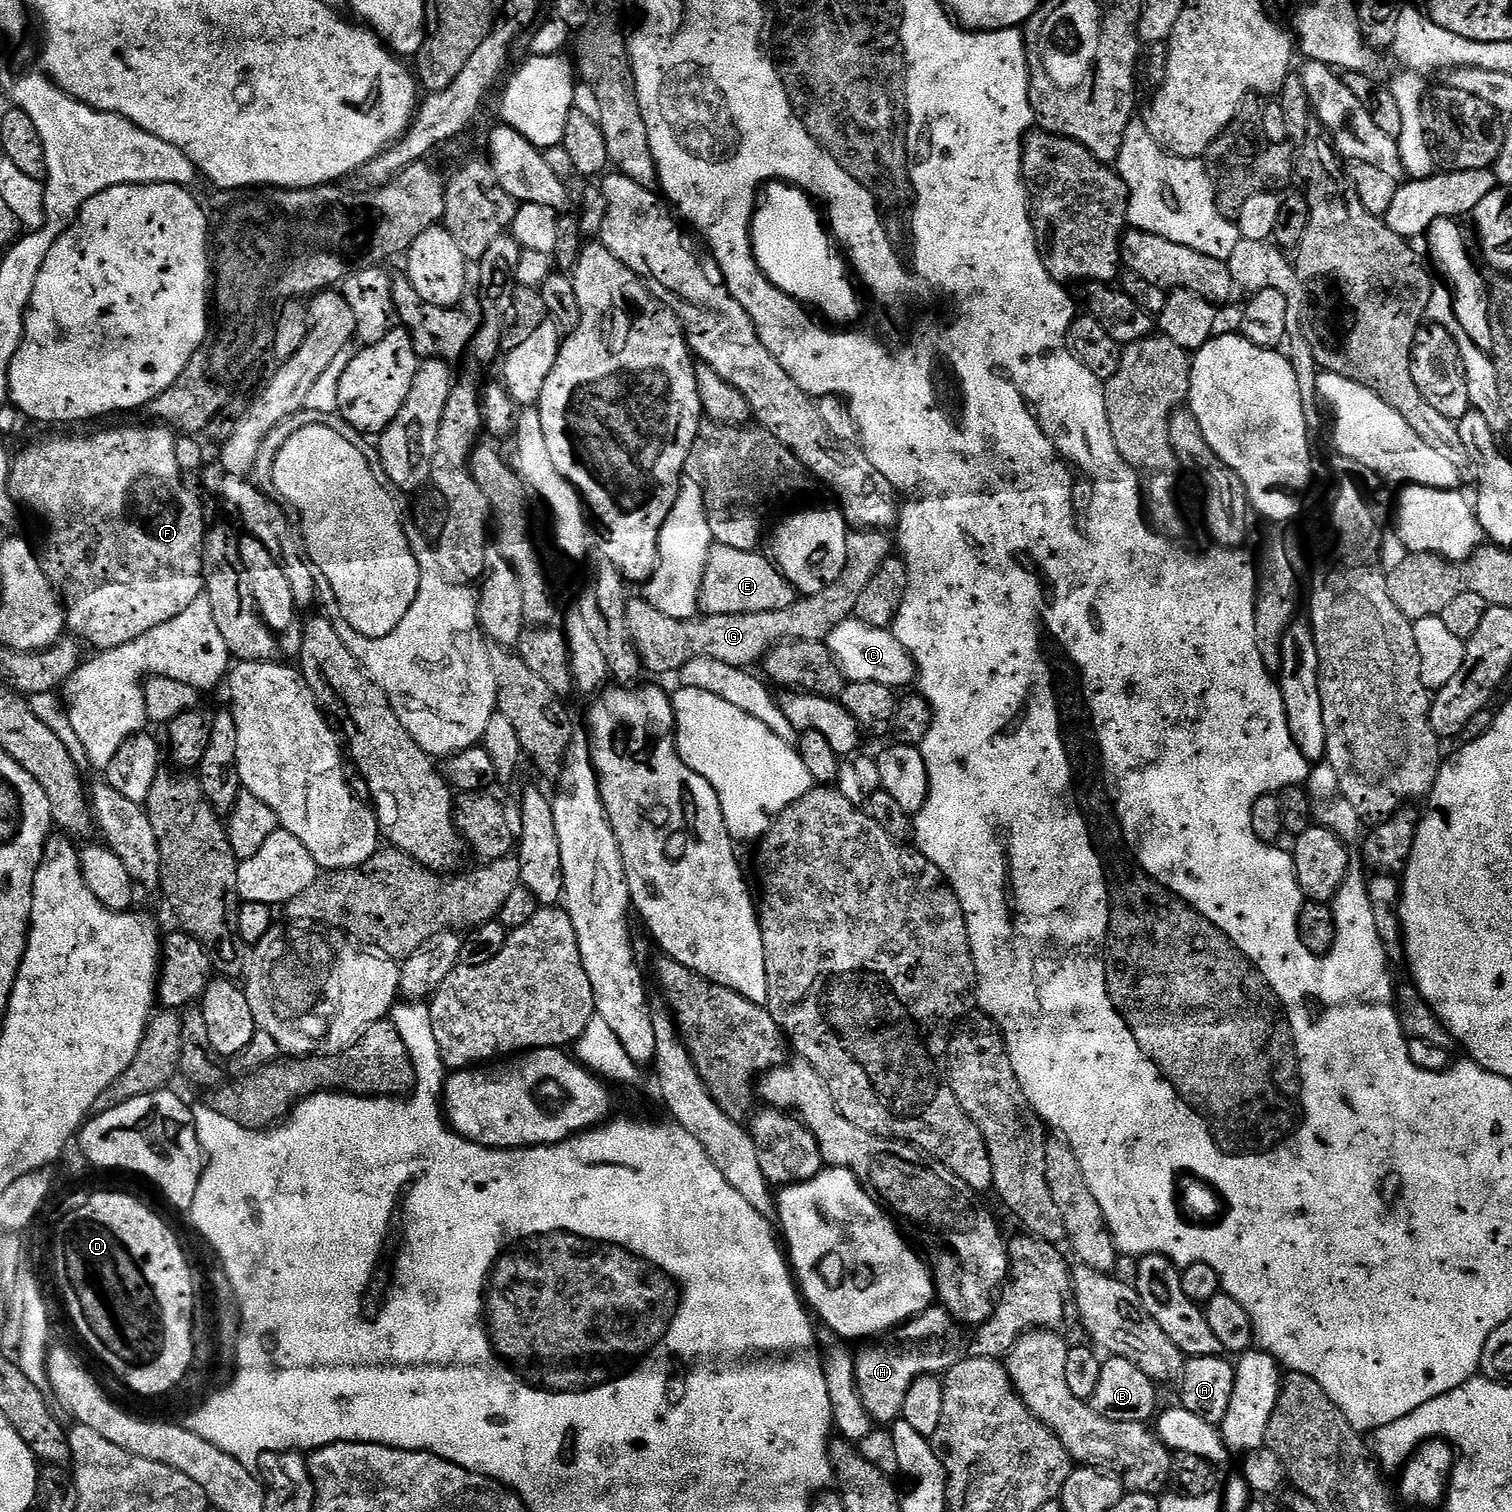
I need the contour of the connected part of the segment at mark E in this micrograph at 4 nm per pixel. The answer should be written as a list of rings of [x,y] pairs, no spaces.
[[[721,544],[713,546],[702,574],[699,611],[705,616],[717,616],[786,610],[794,599],[792,584],[767,555],[760,555],[759,551],[734,550],[731,546]]]

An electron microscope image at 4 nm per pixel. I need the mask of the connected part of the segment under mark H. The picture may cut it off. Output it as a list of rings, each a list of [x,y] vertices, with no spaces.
[[[933,1306],[899,1329],[898,1335],[904,1344],[892,1344],[889,1348],[864,1346],[861,1352],[855,1353],[858,1394],[862,1394],[862,1406],[866,1406],[873,1422],[888,1426],[901,1419],[907,1391],[916,1379],[939,1377],[961,1360],[966,1352],[966,1336],[964,1340],[960,1332],[963,1332],[961,1325],[945,1308]]]

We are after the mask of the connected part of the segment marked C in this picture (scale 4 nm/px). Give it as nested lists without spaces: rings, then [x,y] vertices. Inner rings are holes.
[[[849,618],[828,635],[826,643],[845,681],[878,682],[893,690],[904,690],[900,688],[917,679],[916,661],[889,629],[871,628],[866,622]]]

